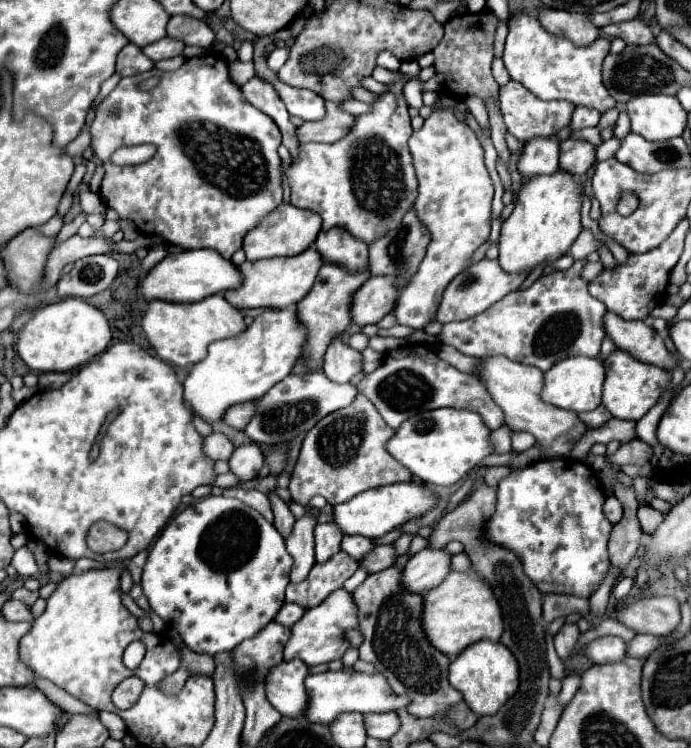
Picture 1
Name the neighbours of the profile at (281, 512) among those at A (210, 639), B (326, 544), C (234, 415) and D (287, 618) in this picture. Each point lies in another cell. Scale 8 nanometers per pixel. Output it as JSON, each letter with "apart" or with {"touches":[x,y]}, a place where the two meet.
{"A":{"touches":[278,531]},"B":"apart","C":"apart","D":"apart"}

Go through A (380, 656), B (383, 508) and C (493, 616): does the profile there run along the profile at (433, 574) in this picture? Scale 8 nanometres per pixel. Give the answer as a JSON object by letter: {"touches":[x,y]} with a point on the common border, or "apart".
{"A":{"touches":[404,589]},"B":"apart","C":{"touches":[438,583]}}

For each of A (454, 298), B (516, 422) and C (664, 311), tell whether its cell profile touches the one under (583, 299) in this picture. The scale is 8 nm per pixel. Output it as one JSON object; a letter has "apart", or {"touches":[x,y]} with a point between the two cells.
{"A":{"touches":[482,311]},"B":{"touches":[514,361]},"C":"apart"}

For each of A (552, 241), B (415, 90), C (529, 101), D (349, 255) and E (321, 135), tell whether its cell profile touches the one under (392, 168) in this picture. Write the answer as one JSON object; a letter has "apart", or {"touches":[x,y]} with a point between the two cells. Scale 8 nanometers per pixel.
{"A":"apart","B":{"touches":[404,95]},"C":"apart","D":{"touches":[349,231]},"E":{"touches":[334,141]}}

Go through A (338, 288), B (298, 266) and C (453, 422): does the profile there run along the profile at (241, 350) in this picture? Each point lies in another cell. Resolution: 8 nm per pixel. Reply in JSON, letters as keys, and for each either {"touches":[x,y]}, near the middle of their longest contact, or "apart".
{"A":{"touches":[307,331]},"B":{"touches":[278,308]},"C":"apart"}

